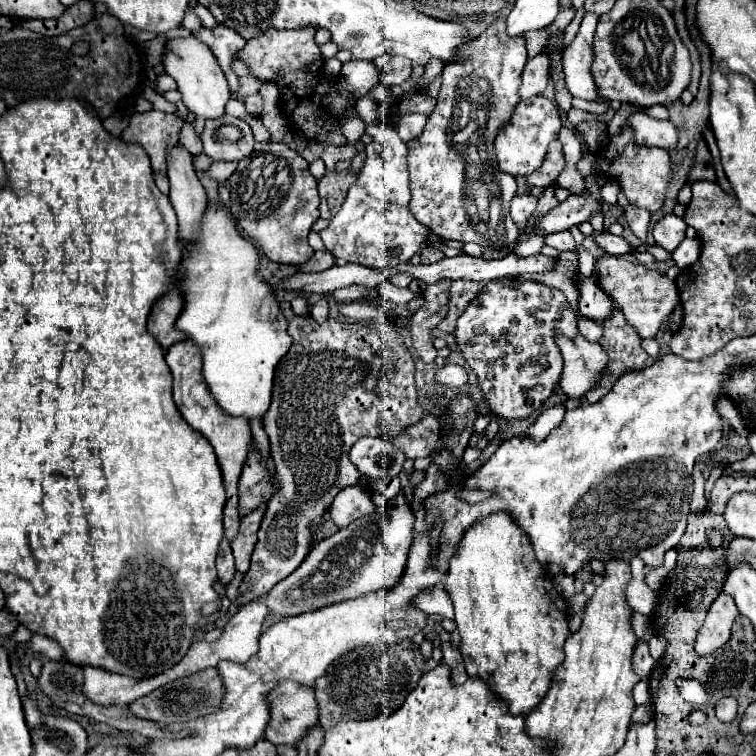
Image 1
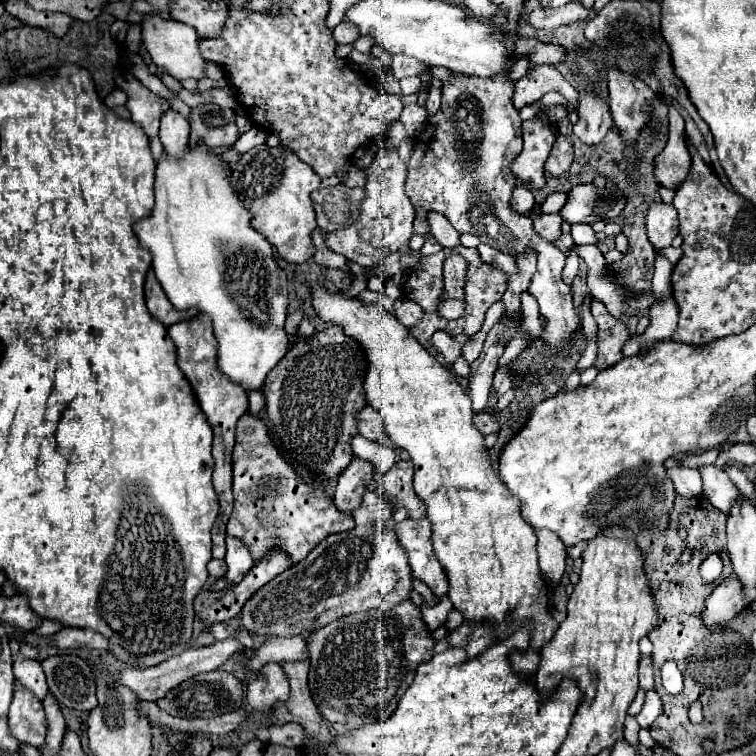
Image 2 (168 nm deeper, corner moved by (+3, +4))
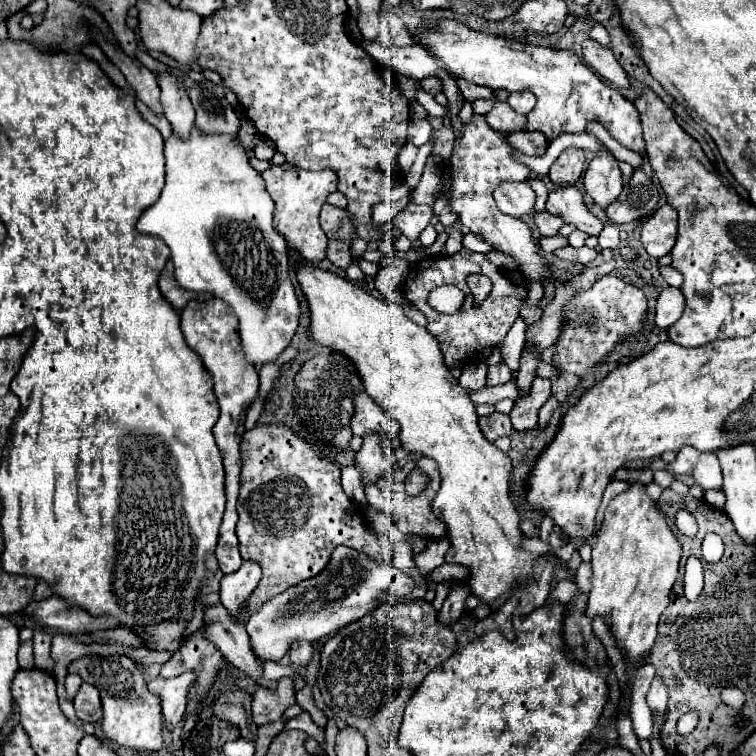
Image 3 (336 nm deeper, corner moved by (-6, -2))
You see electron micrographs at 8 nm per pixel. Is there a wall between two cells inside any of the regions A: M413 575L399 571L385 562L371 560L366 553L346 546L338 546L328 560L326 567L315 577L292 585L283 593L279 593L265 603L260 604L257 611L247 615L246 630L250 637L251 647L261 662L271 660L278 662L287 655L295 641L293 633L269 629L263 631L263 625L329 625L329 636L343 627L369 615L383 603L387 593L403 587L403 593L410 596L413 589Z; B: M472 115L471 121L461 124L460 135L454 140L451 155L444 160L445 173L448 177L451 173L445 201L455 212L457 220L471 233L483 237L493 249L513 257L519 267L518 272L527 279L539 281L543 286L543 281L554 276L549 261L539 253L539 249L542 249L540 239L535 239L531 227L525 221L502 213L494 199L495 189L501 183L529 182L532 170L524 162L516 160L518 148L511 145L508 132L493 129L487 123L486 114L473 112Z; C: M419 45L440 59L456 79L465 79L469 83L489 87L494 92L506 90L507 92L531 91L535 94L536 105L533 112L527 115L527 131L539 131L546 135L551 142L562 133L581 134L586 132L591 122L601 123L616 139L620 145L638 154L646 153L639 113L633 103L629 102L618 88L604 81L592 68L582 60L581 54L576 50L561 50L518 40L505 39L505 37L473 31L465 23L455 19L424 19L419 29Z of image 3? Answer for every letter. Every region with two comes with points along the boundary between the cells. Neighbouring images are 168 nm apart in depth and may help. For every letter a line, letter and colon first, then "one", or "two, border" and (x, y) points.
A: one
B: one
C: one

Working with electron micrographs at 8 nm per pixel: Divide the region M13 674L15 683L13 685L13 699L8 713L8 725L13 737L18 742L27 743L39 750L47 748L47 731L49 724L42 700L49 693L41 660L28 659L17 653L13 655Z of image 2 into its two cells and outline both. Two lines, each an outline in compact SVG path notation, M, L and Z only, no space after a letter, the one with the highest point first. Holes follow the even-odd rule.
M17 653L13 655L13 674L15 680L27 687L38 699L44 700L49 693L41 660L28 659Z
M18 680L13 685L8 725L18 742L27 743L39 750L47 748L49 724L42 700Z

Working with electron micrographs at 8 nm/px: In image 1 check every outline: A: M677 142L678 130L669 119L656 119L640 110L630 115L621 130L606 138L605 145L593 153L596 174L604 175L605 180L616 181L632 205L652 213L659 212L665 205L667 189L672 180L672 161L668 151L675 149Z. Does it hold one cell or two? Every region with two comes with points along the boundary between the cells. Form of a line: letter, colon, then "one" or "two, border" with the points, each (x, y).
A: two, border (624, 126), (632, 129), (634, 139), (638, 143), (658, 146), (667, 152)

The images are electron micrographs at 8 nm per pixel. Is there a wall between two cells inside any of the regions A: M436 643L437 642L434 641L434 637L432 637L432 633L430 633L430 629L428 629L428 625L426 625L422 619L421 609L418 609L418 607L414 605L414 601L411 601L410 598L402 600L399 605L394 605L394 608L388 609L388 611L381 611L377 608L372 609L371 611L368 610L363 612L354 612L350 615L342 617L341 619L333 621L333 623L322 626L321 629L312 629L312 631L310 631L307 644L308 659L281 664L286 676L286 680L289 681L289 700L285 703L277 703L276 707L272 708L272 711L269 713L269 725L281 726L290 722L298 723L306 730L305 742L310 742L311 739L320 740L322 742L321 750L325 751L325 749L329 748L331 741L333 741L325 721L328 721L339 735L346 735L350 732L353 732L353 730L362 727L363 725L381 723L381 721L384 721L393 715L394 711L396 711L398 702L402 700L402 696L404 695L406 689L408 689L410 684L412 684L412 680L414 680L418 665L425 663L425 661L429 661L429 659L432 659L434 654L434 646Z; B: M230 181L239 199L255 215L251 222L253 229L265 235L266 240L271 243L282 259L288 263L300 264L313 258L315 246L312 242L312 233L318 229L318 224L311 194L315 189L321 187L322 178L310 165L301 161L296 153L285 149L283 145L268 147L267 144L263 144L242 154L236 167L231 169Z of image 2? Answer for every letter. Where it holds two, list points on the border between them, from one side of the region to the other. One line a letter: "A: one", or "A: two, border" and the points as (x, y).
A: two, border (308, 659), (307, 685), (310, 696), (318, 712), (326, 720)
B: one

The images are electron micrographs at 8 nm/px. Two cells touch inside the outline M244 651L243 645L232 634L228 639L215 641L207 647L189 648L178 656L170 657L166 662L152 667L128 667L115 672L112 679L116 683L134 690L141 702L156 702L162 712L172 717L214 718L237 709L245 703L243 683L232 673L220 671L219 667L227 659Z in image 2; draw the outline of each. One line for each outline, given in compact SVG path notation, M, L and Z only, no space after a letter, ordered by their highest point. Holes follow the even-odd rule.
M232 634L228 639L223 641L216 640L215 643L207 647L186 649L182 654L170 657L166 662L162 662L162 664L159 665L146 668L128 667L121 672L115 672L112 679L115 680L116 683L126 686L127 689L134 690L135 696L140 698L141 702L156 702L157 699L164 698L170 690L178 687L178 684L202 672L219 669L227 659L236 656L237 653L241 651L244 651L243 645L235 638L235 635Z
M215 669L215 671L202 672L183 681L178 684L178 687L170 690L164 698L157 699L156 704L162 712L172 717L214 718L241 709L245 703L245 694L242 690L243 683L232 673Z

